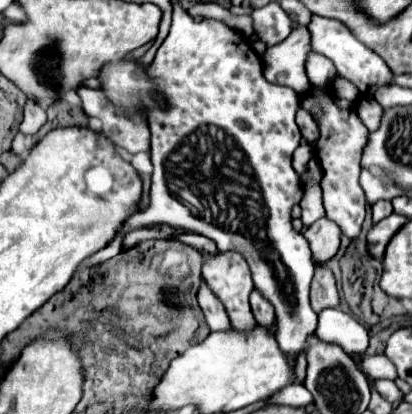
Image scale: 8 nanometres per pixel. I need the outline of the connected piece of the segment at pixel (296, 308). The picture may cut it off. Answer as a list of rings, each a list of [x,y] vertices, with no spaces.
[[[205,18],[199,24],[171,24],[169,36],[159,46],[159,50],[155,54],[155,60],[153,60],[153,66],[151,66],[149,72],[151,72],[151,76],[155,76],[157,90],[167,98],[167,106],[161,106],[165,112],[159,112],[159,106],[151,104],[151,114],[149,114],[151,162],[153,162],[151,202],[149,202],[149,208],[139,210],[139,212],[135,212],[133,216],[129,216],[125,220],[121,230],[115,234],[115,238],[101,252],[97,252],[89,260],[89,266],[101,264],[101,262],[113,258],[115,254],[119,254],[121,248],[123,248],[125,234],[133,232],[137,228],[147,228],[147,226],[155,226],[155,224],[167,224],[167,226],[173,226],[173,228],[183,228],[183,230],[189,230],[189,232],[197,232],[197,234],[209,236],[211,240],[215,240],[219,250],[235,250],[235,252],[241,252],[249,260],[255,288],[259,288],[263,292],[263,296],[267,296],[267,300],[275,308],[275,316],[277,316],[277,332],[275,332],[275,336],[277,336],[279,346],[283,348],[283,352],[289,352],[289,356],[293,356],[293,352],[299,354],[305,348],[305,336],[309,336],[309,332],[315,332],[315,328],[317,328],[317,314],[313,312],[313,308],[309,304],[309,284],[311,284],[311,278],[313,278],[313,252],[309,248],[309,240],[305,240],[305,236],[293,228],[293,216],[291,216],[293,206],[297,202],[301,202],[301,198],[303,198],[301,180],[299,180],[297,172],[291,166],[291,156],[293,156],[295,148],[301,142],[301,132],[299,132],[299,126],[295,124],[295,114],[299,110],[301,96],[297,92],[293,92],[291,88],[287,88],[287,86],[273,86],[271,82],[267,82],[263,78],[261,58],[251,48],[251,42],[241,32],[237,32],[237,30],[229,28],[227,24],[223,24],[219,20],[213,20],[213,18]]]

